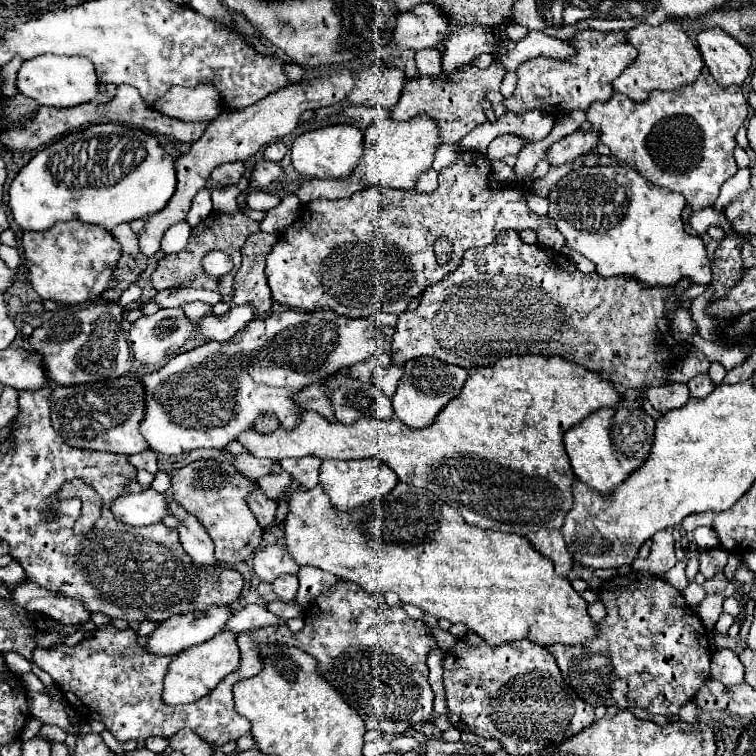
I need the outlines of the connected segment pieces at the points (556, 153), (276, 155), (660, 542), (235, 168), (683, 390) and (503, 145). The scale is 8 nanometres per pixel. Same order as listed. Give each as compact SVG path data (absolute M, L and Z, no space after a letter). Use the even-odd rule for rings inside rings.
M585 131L585 133L571 133L567 137L563 137L561 141L553 143L547 149L547 161L551 161L551 165L563 165L563 163L571 163L577 157L581 157L583 153L595 149L599 145L599 137L593 131Z
M277 141L277 143L267 145L267 149L265 149L265 159L267 159L267 161L281 161L281 159L285 157L285 153L287 153L287 147L285 147L281 141Z
M659 531L653 539L651 545L651 553L647 559L637 559L635 569L637 571L647 571L653 575L665 575L675 563L675 541L671 531Z
M235 161L235 163L223 163L213 169L213 181L219 185L235 185L245 173L245 163Z
M667 383L667 385L661 385L661 387L647 387L647 389L643 389L643 397L647 397L649 403L659 411L679 409L689 401L689 387L685 383Z
M501 135L501 137L495 137L489 143L487 157L489 159L501 159L501 157L507 157L507 155L517 155L525 145L527 145L527 141L523 141L521 137Z

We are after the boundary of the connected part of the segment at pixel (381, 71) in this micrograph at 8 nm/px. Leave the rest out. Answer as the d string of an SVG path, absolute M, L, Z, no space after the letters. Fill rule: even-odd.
M371 65L359 71L355 89L347 95L353 105L381 105L395 107L405 85L405 73L395 67Z

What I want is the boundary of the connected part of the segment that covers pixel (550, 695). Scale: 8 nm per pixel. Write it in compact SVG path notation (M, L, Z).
M469 631L445 653L443 669L451 725L497 739L509 755L527 755L559 745L595 721L593 707L565 685L553 655L533 641L491 647Z

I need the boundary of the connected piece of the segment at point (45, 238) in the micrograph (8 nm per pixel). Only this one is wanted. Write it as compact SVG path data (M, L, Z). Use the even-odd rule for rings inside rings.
M67 221L55 223L43 233L25 231L21 235L21 249L31 287L41 299L51 299L61 309L89 303L117 287L117 263L121 259L121 245L107 229L99 225Z

